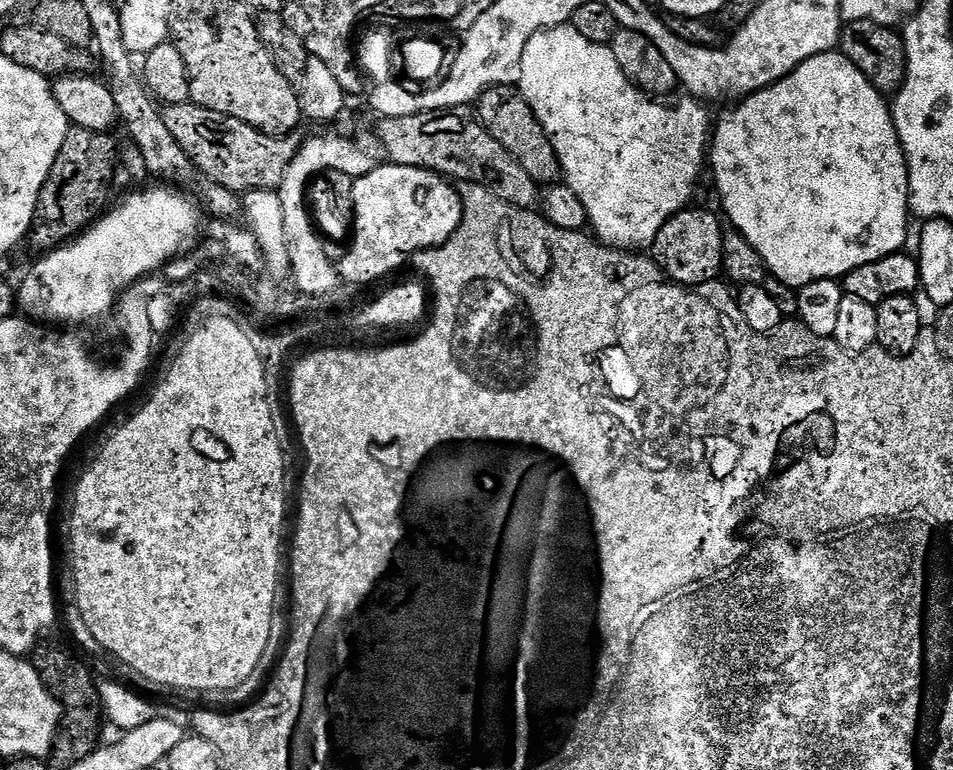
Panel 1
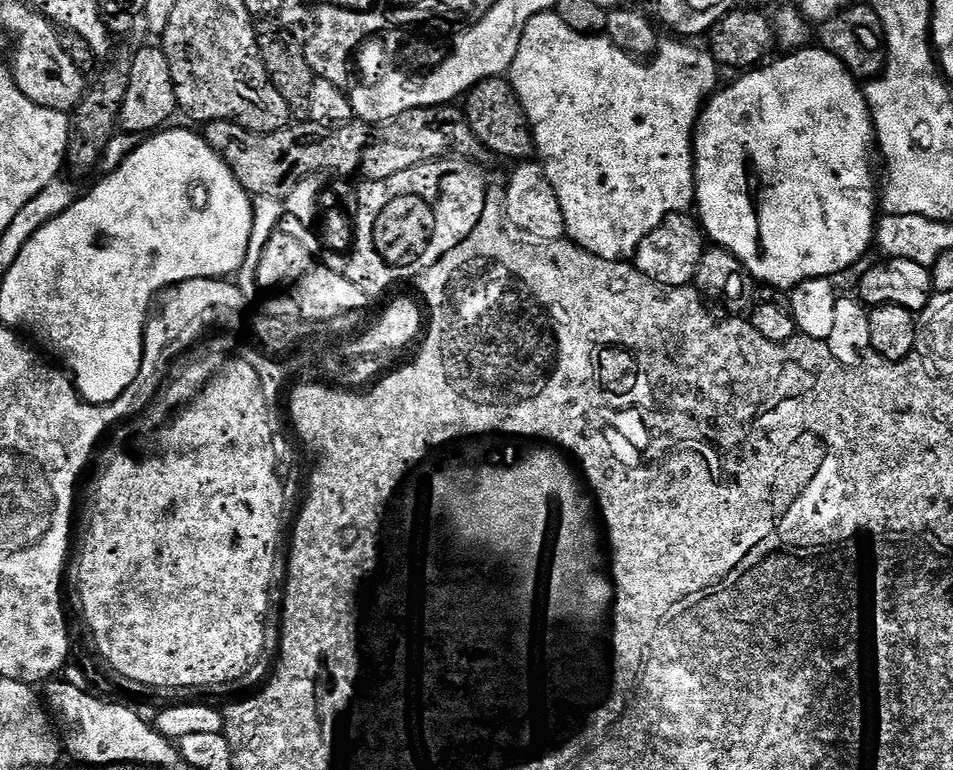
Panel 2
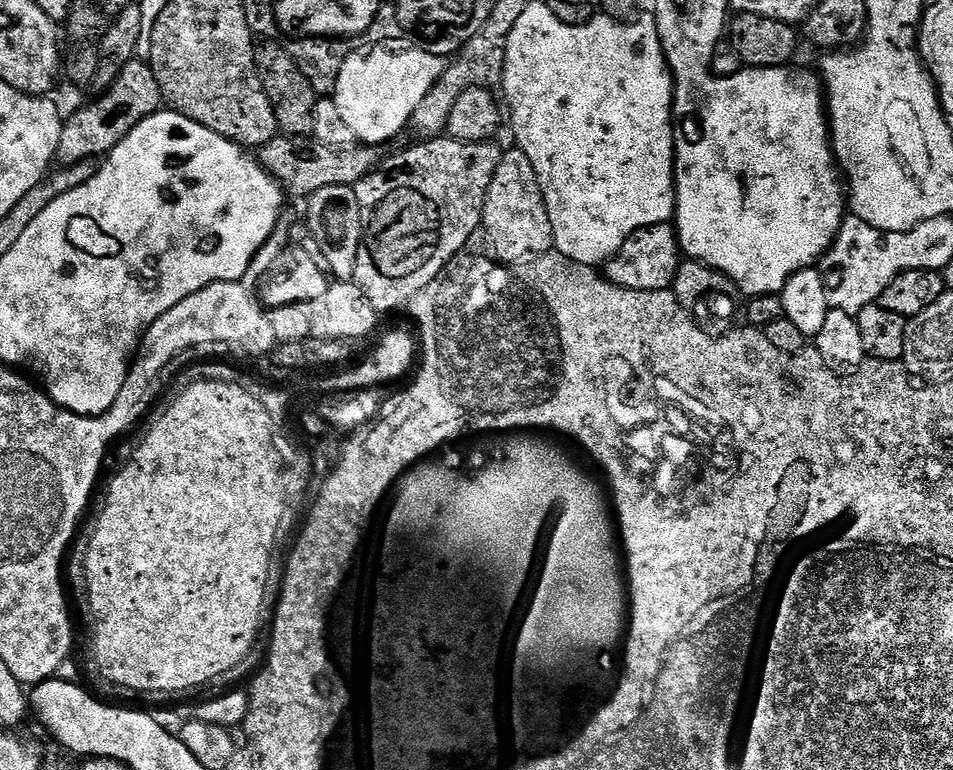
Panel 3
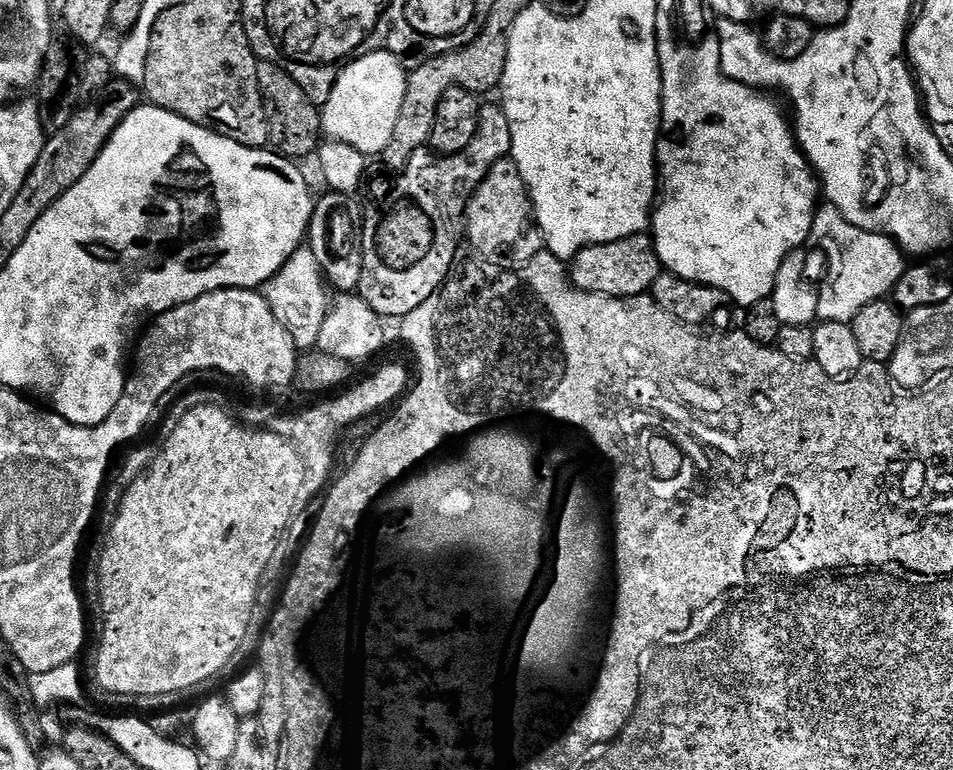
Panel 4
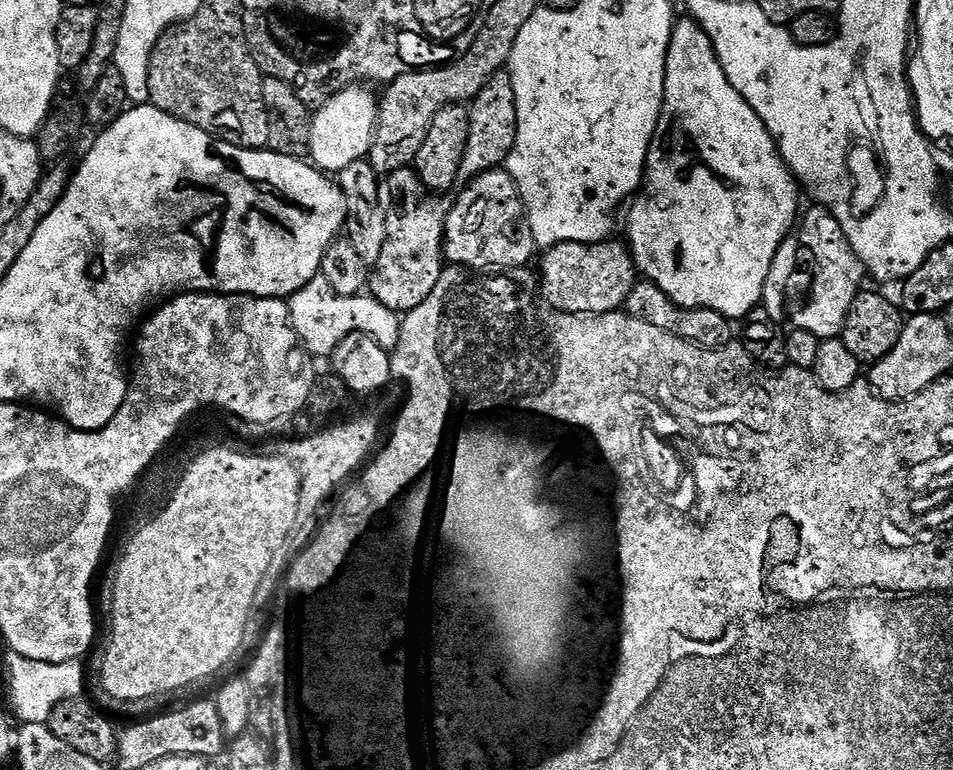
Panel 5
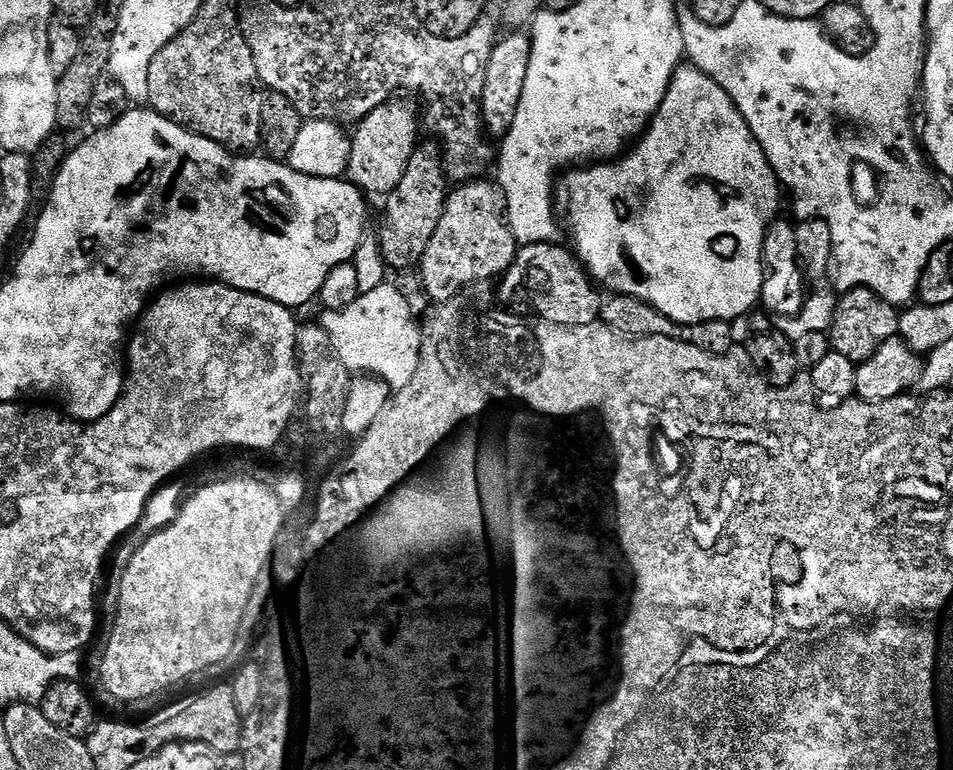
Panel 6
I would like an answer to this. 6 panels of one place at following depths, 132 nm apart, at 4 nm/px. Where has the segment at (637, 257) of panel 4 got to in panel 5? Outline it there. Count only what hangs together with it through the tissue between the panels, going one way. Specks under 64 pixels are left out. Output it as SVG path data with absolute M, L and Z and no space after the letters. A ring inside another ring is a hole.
M609 238L602 244L583 244L582 242L566 242L555 244L543 253L544 261L538 267L538 284L548 295L547 303L563 312L581 312L601 316L604 312L615 312L623 309L630 290L636 285L638 269L632 260L627 243Z

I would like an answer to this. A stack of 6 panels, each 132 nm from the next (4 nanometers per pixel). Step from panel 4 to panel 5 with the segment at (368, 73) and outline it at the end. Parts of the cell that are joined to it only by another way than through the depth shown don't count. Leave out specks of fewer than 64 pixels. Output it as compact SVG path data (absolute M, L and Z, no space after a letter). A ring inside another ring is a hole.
M341 87L338 94L329 95L324 105L315 109L310 130L310 160L325 174L338 174L350 162L365 159L372 151L376 137L376 122L380 119L378 96L364 88Z

